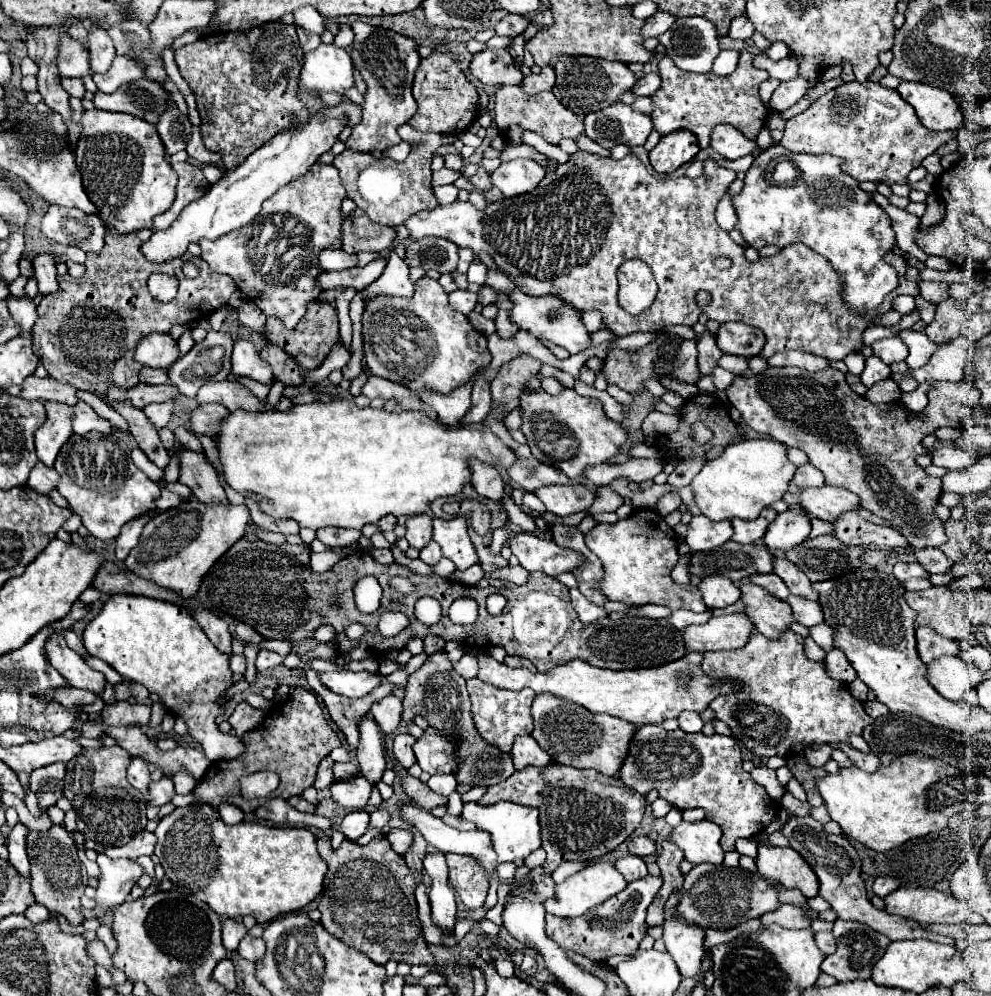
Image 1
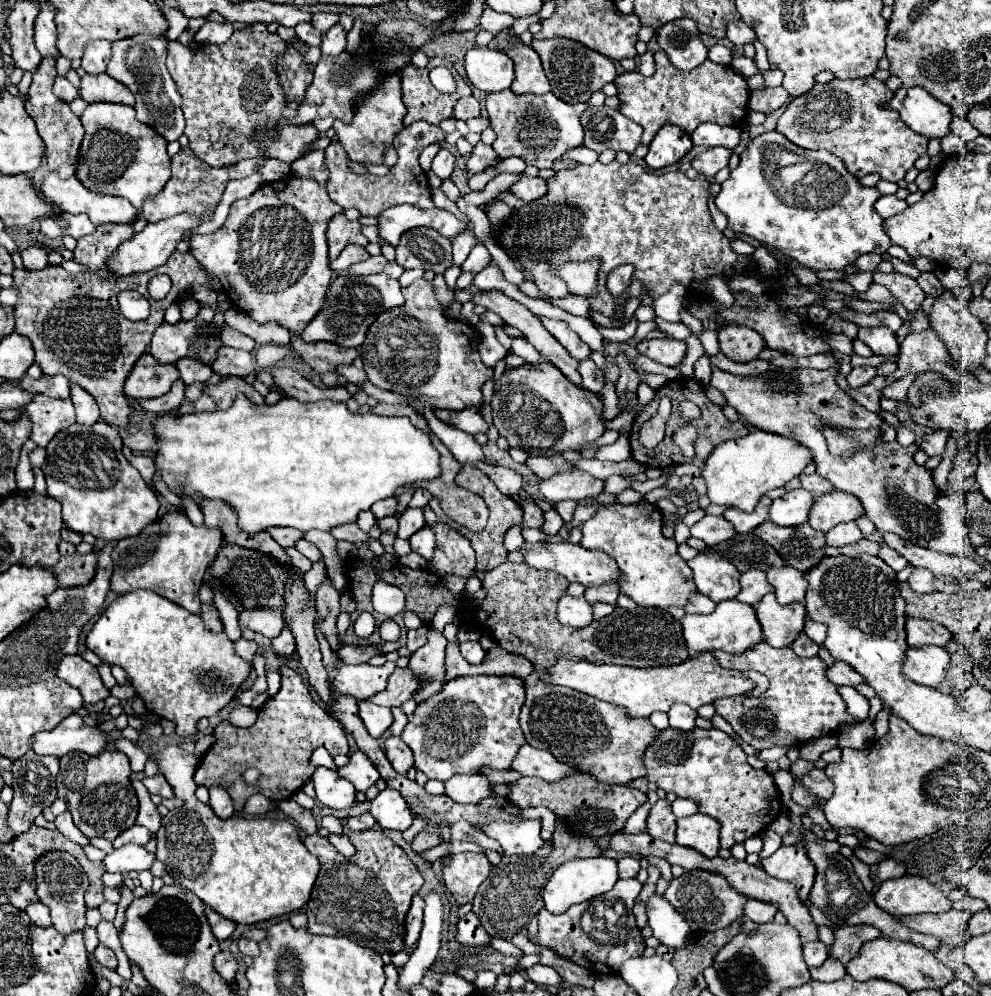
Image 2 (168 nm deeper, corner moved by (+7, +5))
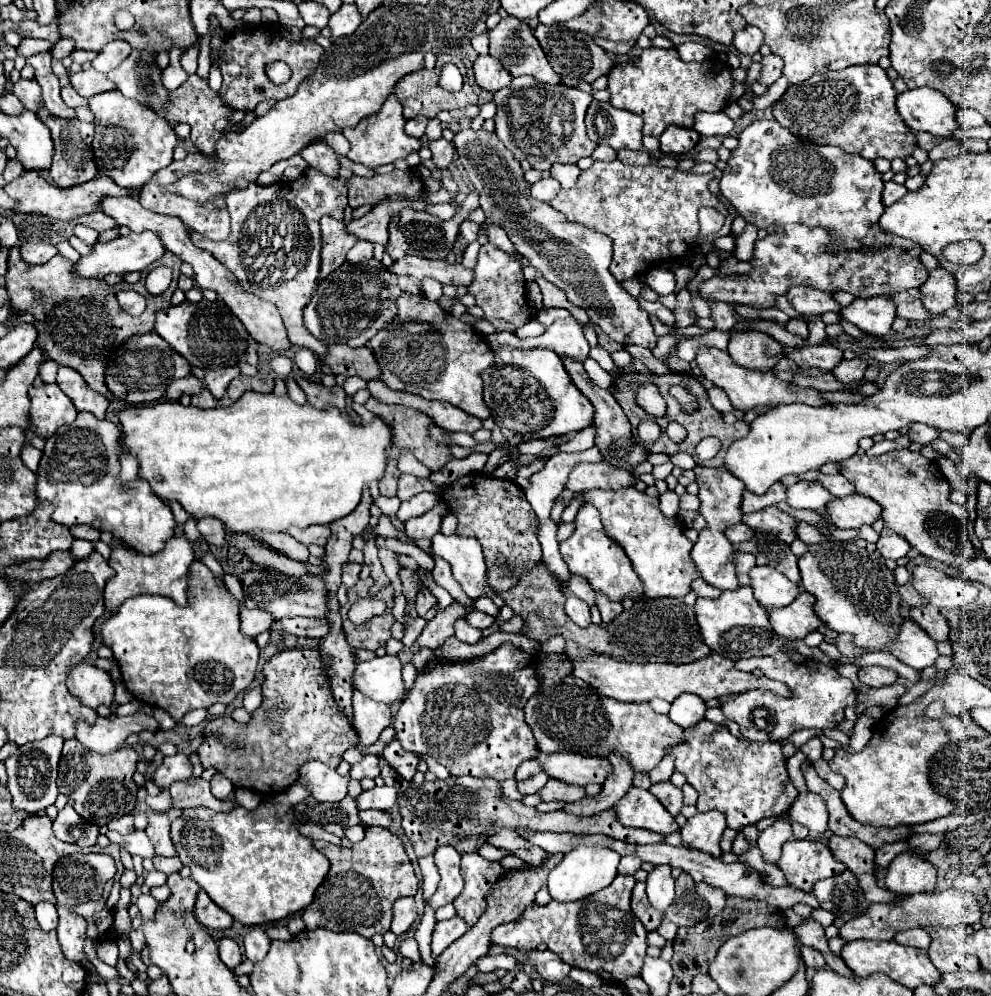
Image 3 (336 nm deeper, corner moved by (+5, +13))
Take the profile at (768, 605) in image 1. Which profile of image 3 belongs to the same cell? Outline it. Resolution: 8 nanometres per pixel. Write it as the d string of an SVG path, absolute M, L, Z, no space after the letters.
M801 592L789 606L773 608L769 612L773 630L787 640L799 640L815 632L819 626L823 626L823 620L819 620L815 614L813 604L815 598L809 592Z

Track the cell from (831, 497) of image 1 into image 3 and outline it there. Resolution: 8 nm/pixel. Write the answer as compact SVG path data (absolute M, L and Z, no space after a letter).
M863 494L835 498L829 502L827 512L837 528L861 528L881 518L881 506Z

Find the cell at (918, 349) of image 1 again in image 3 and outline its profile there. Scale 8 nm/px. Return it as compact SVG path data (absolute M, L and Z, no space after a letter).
M793 286L787 292L787 300L799 314L825 314L825 312L841 312L841 306L833 300L831 294L817 292L805 286Z

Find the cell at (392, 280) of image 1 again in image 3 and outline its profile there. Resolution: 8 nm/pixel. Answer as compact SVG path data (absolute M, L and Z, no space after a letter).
M345 262L331 272L315 290L311 302L305 306L305 328L327 344L365 346L375 332L385 328L397 316L397 298L401 296L397 276L385 268L355 266Z

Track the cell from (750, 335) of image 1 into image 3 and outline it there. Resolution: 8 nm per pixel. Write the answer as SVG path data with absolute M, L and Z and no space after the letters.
M757 330L733 334L727 352L739 366L753 370L773 370L785 356L785 348L775 338Z

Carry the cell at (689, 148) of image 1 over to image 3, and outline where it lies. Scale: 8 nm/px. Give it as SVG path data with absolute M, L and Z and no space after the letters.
M669 126L661 136L661 152L663 154L685 154L693 150L699 142L699 134L691 128L679 128L679 126Z

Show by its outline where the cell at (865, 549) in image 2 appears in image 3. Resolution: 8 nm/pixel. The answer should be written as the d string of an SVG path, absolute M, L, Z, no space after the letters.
M804 521L798 522L798 524L796 525L795 532L798 535L799 539L807 544L814 544L820 541L830 541L829 538L820 534L815 527Z

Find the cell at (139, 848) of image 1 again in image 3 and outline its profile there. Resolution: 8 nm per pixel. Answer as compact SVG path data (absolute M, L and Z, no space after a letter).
M123 816L123 818L119 818L119 820L113 820L111 824L109 824L109 830L115 830L115 832L119 832L119 834L129 834L129 832L133 832L135 830L134 826L134 816Z

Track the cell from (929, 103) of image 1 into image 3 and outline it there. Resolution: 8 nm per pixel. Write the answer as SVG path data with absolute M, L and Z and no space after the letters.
M915 88L897 96L897 112L915 132L949 138L959 126L957 108L933 88Z

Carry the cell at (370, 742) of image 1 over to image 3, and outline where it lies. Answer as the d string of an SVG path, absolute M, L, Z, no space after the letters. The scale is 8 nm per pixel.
M367 754L363 756L361 762L357 762L351 772L349 772L349 778L355 778L355 780L363 780L363 778L377 778L379 776L379 758L373 756L373 754Z

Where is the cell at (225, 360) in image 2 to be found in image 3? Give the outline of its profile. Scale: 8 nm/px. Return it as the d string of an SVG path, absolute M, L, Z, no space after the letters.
M229 366L229 368L219 368L219 370L207 370L203 380L205 380L205 388L213 394L215 400L219 400L225 394L229 382L237 376L239 376L239 366Z

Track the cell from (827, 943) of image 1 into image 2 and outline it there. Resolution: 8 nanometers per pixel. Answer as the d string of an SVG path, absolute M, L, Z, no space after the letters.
M815 940L815 942L807 942L805 944L803 956L805 956L805 962L809 966L821 966L827 960L829 950L827 950L827 946L821 940Z

